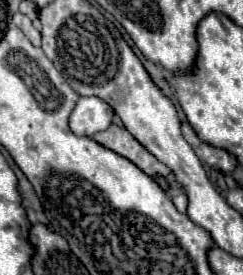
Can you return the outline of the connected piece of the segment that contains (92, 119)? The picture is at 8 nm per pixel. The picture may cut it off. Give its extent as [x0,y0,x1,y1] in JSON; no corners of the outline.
[69,96,113,136]

